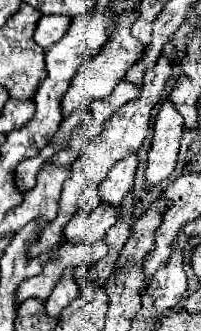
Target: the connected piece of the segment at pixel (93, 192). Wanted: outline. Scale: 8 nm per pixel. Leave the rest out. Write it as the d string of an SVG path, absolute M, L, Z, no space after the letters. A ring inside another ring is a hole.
M165 50L165 54L159 56L157 64L153 70L145 72L145 80L143 80L143 90L141 96L135 98L133 102L127 102L123 108L119 108L119 112L115 112L107 122L105 122L105 132L101 134L101 138L97 138L95 142L91 142L85 150L83 156L75 162L71 176L65 180L63 184L63 192L61 192L61 200L59 200L59 214L53 222L49 222L45 226L45 230L41 232L39 242L29 250L29 260L35 256L41 256L43 252L47 252L49 248L67 242L65 236L65 224L79 212L79 210L95 210L101 200L99 200L99 184L107 178L107 172L115 166L117 160L133 154L139 150L139 146L143 144L143 140L149 134L149 120L151 120L151 110L159 104L161 94L165 90L165 84L169 80L173 72L173 50Z

